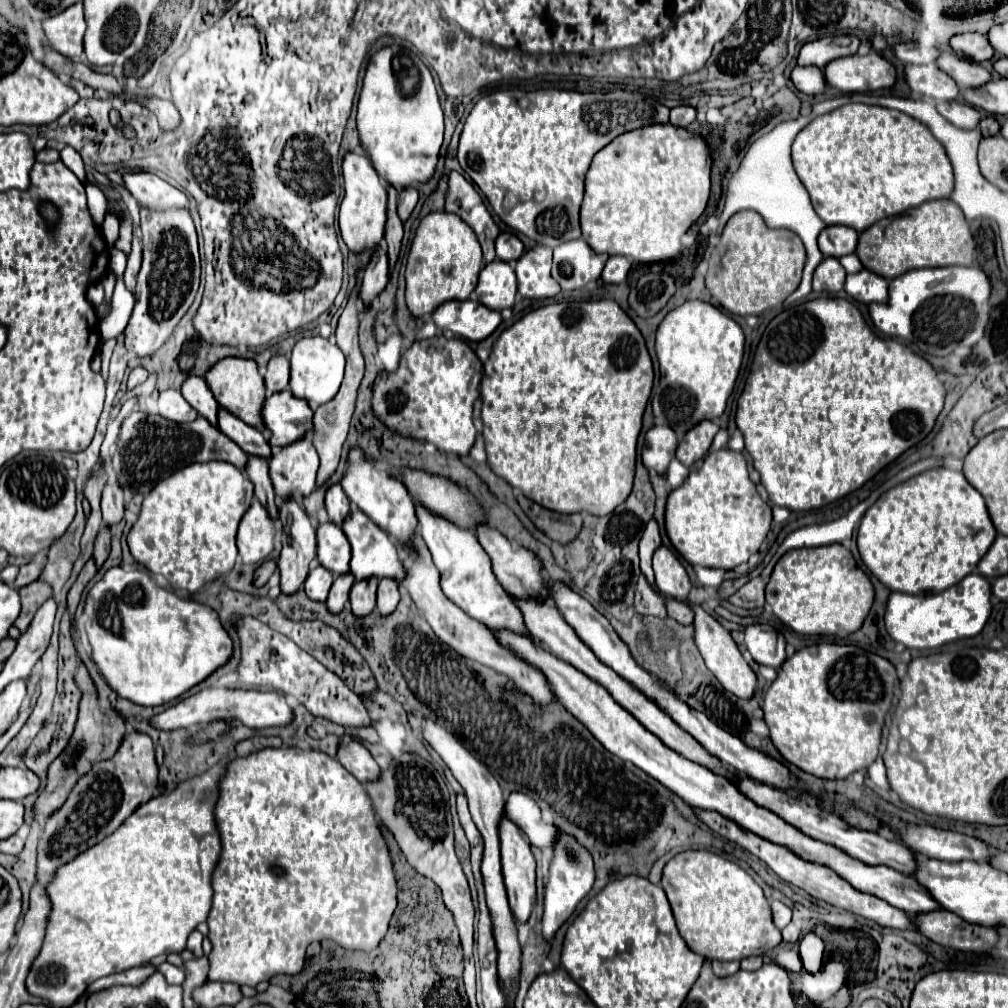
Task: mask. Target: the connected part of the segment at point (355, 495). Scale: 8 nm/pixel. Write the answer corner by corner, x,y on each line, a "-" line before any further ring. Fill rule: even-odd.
358,446
350,448
350,452
348,452
346,472
344,472
344,478
340,484
346,492
346,496
350,498
350,502
354,506
358,506
382,530
390,532
398,542
408,542
412,538
412,534
418,526
416,506
414,506
412,496
408,494
406,486
402,482
398,482
396,478
392,478
386,470
374,468
374,462
370,458
366,458
364,450
360,450

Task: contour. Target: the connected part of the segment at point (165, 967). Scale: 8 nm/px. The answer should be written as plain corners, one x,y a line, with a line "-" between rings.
164,962
164,964
158,966
158,970
166,976
166,980
172,985
181,985
184,982
185,972
181,968
174,966
174,964

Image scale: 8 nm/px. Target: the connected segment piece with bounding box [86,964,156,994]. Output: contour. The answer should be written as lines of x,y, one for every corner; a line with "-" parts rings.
142,964
142,966
136,966
132,970
126,970
126,972
120,972
120,974
112,974
108,978
100,978
92,984
92,988
88,986
88,994
96,992
96,990
104,990
104,988
110,988
110,986
116,986
116,984
122,984
122,986
140,986
146,982
146,978
150,978
152,974
156,972
156,966
152,964

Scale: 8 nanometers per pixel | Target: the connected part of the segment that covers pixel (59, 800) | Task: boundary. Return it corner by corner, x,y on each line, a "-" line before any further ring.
80,662
76,676
74,676
76,686
82,690
82,698
80,698
80,706
78,706
78,720
72,732
72,738
68,742
68,746
64,748
64,752
48,766
48,780
46,780
46,788
38,794
32,812
34,818
42,816
42,818
50,818
56,810
60,810
66,802
66,798
70,796
72,788
76,786
76,782
90,772
90,768
100,762
100,760
110,760
114,756
114,752
118,750
124,734
126,734
126,726
124,726
124,718
120,712
112,710
112,708
102,708
98,702
98,692
96,686
86,670
86,666

